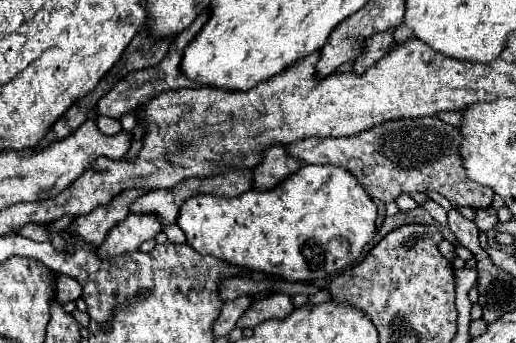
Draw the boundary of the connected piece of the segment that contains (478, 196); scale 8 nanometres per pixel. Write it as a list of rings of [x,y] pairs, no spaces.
[[[435,117],[425,119],[397,119],[385,121],[361,135],[351,137],[309,137],[291,145],[285,145],[287,155],[303,163],[337,165],[351,171],[367,195],[375,201],[395,201],[401,193],[413,195],[417,191],[437,191],[447,197],[455,207],[483,209],[493,201],[493,189],[471,181],[461,165],[459,157],[461,135],[457,127],[451,127]]]

